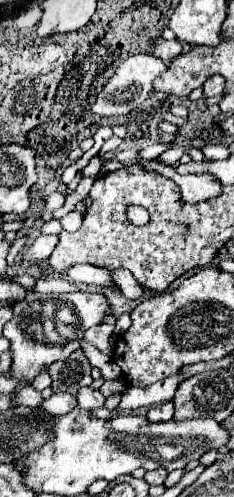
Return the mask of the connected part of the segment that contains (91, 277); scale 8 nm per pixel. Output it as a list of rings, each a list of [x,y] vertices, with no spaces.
[[[74,265],[66,271],[68,279],[82,287],[114,287],[110,273],[112,273],[110,269],[94,267],[94,265]]]

